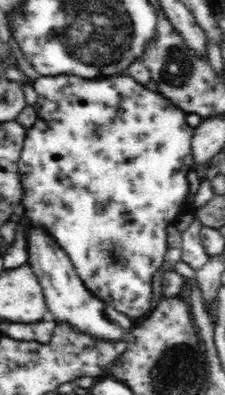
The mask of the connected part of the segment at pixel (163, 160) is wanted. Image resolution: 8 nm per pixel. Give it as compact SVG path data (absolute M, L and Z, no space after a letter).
M128 73L102 75L98 79L82 79L78 74L38 76L32 84L38 94L36 105L40 109L38 109L34 125L26 130L21 156L17 163L20 181L24 186L23 203L19 206L21 216L25 218L25 215L28 215L29 219L32 219L34 223L40 223L49 231L49 234L53 235L55 241L70 256L76 274L88 292L132 319L150 315L152 273L155 274L164 265L163 259L168 250L166 227L172 225L178 219L178 215L186 209L186 201L190 195L187 175L194 169L191 150L194 128L186 122L187 113L160 95L160 92L150 91Z

